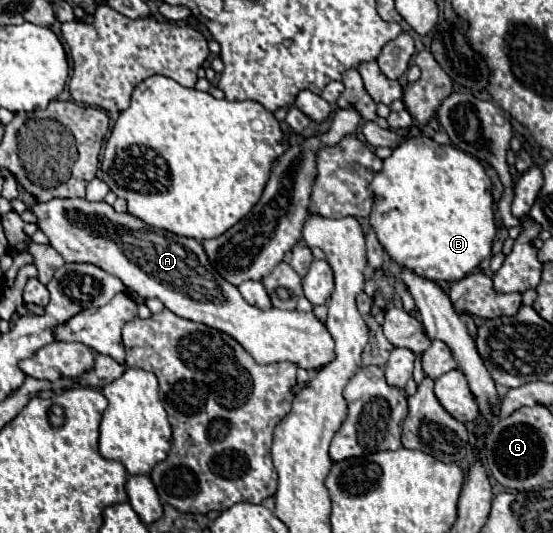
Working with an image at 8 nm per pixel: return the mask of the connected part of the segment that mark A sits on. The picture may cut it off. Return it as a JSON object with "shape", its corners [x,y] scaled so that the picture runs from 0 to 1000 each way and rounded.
{"shape":[[[96,371],[89,379],[63,379],[56,398],[67,405],[67,424],[89,447],[92,462],[114,480],[118,492],[132,495],[172,495],[197,510],[201,518],[215,522],[230,544],[248,548],[255,559],[288,559],[298,578],[316,585],[327,597],[345,604],[363,604],[378,615],[400,619],[425,634],[468,683],[494,683],[523,675],[552,694],[573,694],[577,687],[595,683],[602,675],[602,634],[595,630],[588,608],[566,593],[566,585],[537,585],[537,582],[468,582],[439,563],[432,544],[385,510],[363,454],[335,443],[309,439],[302,432],[288,432],[266,424],[262,417],[248,413],[233,402],[212,402],[193,379],[157,379],[154,371]]]}

